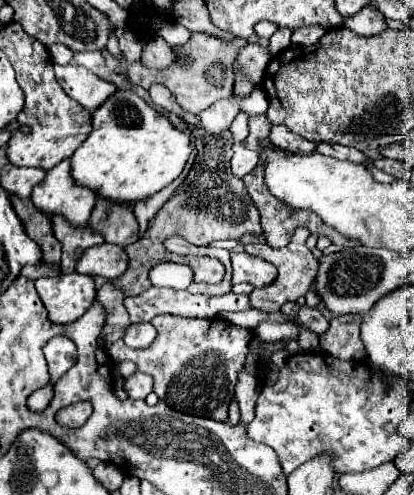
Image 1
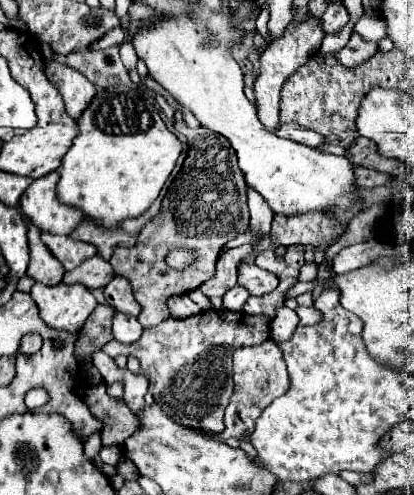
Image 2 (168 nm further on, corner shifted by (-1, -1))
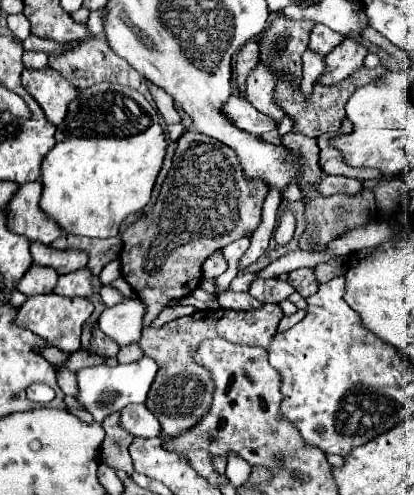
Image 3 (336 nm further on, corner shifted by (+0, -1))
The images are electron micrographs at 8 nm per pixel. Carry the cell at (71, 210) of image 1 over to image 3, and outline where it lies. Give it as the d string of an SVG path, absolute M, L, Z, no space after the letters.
M40 181L24 183L8 205L8 227L12 229L12 233L26 235L30 241L50 245L64 231L60 231L62 227L40 209L40 195Z

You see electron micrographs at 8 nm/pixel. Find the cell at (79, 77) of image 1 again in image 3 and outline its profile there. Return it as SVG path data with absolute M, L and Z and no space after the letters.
M50 67L26 69L22 79L24 79L24 87L44 109L48 121L60 125L64 121L70 101L76 99L78 89L72 83L68 83L60 73L52 71Z

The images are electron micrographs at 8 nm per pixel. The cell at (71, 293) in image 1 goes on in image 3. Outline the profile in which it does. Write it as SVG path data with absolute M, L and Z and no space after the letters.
M48 293L48 295L32 295L26 299L26 303L20 307L20 313L16 317L16 323L34 331L36 335L40 335L42 339L46 339L50 345L60 347L64 351L78 351L80 347L80 333L82 333L82 325L88 321L88 317L92 315L94 305L90 299L84 297L60 297L56 293Z

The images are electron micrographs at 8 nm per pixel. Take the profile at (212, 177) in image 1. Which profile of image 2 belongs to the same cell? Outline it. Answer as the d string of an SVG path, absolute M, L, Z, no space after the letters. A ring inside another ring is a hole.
M203 127L199 129L181 129L181 133L187 137L187 157L183 161L181 171L177 173L177 177L173 179L171 187L167 189L165 197L163 197L163 211L159 211L139 233L137 243L127 249L127 247L117 247L117 251L111 257L111 267L115 271L115 275L121 275L125 279L131 281L133 285L133 293L137 303L141 305L141 315L137 317L137 321L143 327L155 327L161 321L165 321L169 317L169 307L167 307L167 299L171 299L173 295L183 295L189 293L193 289L197 289L201 283L205 283L209 277L215 275L215 265L219 259L219 251L223 249L223 245L231 239L235 239L239 235L239 221L243 219L243 229L249 225L249 209L247 209L247 185L245 179L241 175L241 169L237 165L237 155L233 151L233 147L229 145L229 141L225 141L225 137L213 133L213 131L205 131ZM171 249L189 249L195 251L197 255L197 263L187 265L185 269L177 271L177 273L167 273L167 263L165 257Z

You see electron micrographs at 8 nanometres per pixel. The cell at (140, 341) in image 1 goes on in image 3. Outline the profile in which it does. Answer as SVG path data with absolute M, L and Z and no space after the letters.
M126 299L114 307L106 307L98 319L98 327L120 347L136 343L142 331L144 303L138 299Z

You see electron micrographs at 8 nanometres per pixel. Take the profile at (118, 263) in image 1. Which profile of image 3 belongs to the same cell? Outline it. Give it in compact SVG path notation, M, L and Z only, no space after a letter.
M88 267L60 275L58 277L58 285L54 289L54 293L64 295L64 297L86 297L90 299L92 295L100 293L102 283L100 277L94 275Z

